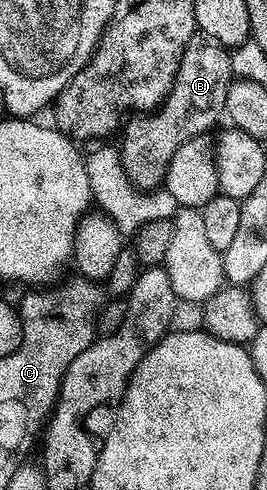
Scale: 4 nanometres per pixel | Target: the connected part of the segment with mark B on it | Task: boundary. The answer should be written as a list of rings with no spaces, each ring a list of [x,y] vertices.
[[[201,33],[194,34],[184,49],[184,57],[180,61],[176,81],[160,106],[149,113],[131,114],[125,120],[120,131],[122,143],[117,144],[117,149],[119,157],[122,158],[124,173],[133,187],[137,187],[139,191],[149,193],[161,188],[165,184],[168,167],[176,153],[176,149],[180,149],[180,145],[184,145],[184,141],[188,141],[192,137],[207,134],[211,130],[209,127],[218,118],[223,118],[226,109],[225,99],[228,97],[228,89],[232,82],[230,59],[231,52],[223,47],[220,41],[216,41],[216,37],[208,37]]]

